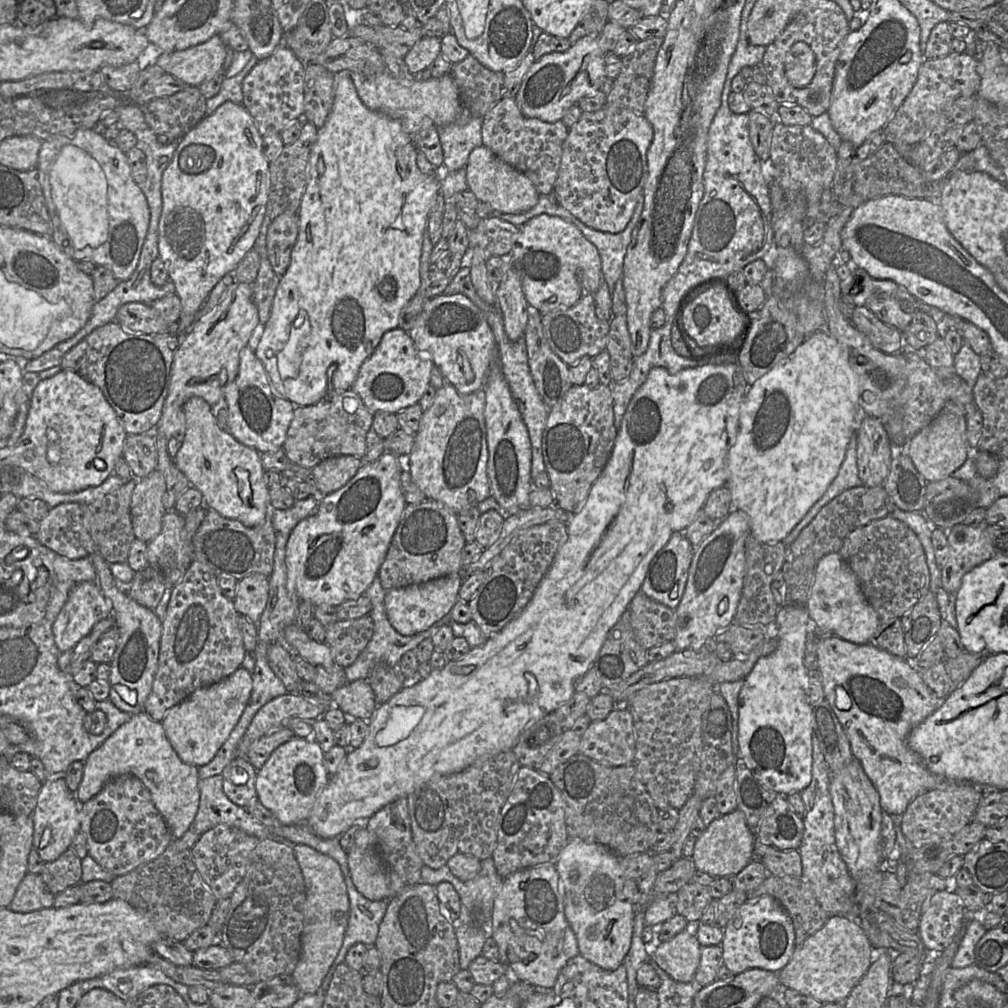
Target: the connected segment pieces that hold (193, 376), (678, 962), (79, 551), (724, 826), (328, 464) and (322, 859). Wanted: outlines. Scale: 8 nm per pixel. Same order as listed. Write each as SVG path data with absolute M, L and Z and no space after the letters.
M253 284L230 285L221 302L199 322L194 322L184 341L174 354L168 395L165 399L161 418L154 428L154 434L169 440L185 432L184 404L192 397L199 397L210 407L224 400L224 393L237 377L239 356L259 323L258 309L253 300Z
M686 930L678 933L668 941L662 941L654 950L651 960L665 971L673 980L689 983L694 980L695 973L700 963L701 945L696 936L689 934Z
M63 503L50 508L39 522L38 541L71 560L91 557L97 547L83 523L84 505Z
M736 809L713 820L695 841L691 859L698 871L708 873L714 878L731 878L745 868L754 859L757 837L745 820L744 814Z
M351 455L330 457L312 471L312 478L318 489L325 495L342 488L357 473L362 460Z
M295 844L293 852L306 887L301 954L292 977L301 995L314 995L336 959L345 936L350 915L350 901L339 864L313 848Z

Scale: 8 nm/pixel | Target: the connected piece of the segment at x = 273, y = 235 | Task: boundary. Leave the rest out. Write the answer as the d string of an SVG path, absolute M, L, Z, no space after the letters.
M286 211L272 220L266 237L267 257L273 271L283 276L298 236L297 213Z

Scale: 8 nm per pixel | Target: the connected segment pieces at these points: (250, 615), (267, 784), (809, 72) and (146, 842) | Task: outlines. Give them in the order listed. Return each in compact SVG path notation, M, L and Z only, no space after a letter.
M250 574L237 583L234 607L239 615L256 623L262 615L269 594L269 577Z
M294 736L274 749L257 770L256 796L281 825L306 823L315 800L329 781L323 758L324 753L314 740Z
M805 42L793 44L785 62L788 82L795 88L804 88L813 79L815 70L816 59L809 45Z
M124 774L110 779L93 798L80 805L80 831L87 839L88 855L115 877L127 874L159 857L172 842L166 822L155 807L151 794L136 776Z

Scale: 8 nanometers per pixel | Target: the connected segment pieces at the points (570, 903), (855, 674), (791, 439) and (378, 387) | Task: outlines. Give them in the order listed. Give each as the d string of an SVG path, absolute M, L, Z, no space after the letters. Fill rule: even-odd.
M570 838L555 866L565 917L577 937L580 955L603 970L616 970L630 949L635 922L635 906L624 894L620 857L602 844Z
M820 633L816 652L825 699L848 737L854 759L861 763L878 791L884 812L902 815L917 796L948 783L933 775L907 744L911 730L945 700L938 698L925 684L912 659L897 657L870 642L855 644L833 634ZM899 677L906 681L905 688L896 685L895 679ZM838 686L843 687L852 700L849 710L840 710L835 705Z
M816 331L815 333L808 336L789 356L784 358L782 361L777 363L769 372L759 378L752 386L748 384L748 392L746 393L740 407L739 414L739 431L736 437L735 444L731 447L728 458L727 458L727 481L724 486L731 492L731 503L733 509L744 511L749 518L750 524L750 535L754 537L760 543L778 543L782 542L783 539L794 529L794 527L802 520L802 518L807 514L807 512L811 509L811 507L824 495L827 488L837 476L840 466L845 458L847 446L853 436L856 433L861 425L862 420L867 414L865 414L859 406L859 398L860 398L860 387L859 387L859 377L856 372L852 369L849 364L849 360L847 357L847 352L845 349L836 341L836 339L831 336L827 331Z
M400 327L384 333L373 353L362 363L351 387L369 411L397 414L418 403L430 385L434 363L415 346L409 333Z

